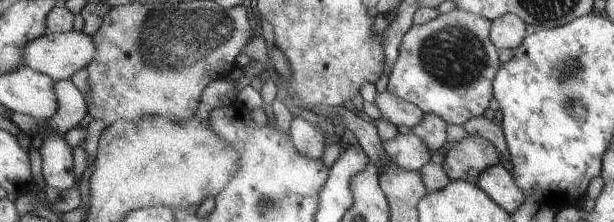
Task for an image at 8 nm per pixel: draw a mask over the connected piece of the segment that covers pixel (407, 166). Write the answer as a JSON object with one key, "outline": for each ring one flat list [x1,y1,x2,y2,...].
{"outline":[[398,134,394,140,382,144,382,148,392,164,398,164,408,172,418,172,424,164,430,162,432,156,426,142,416,134]]}

